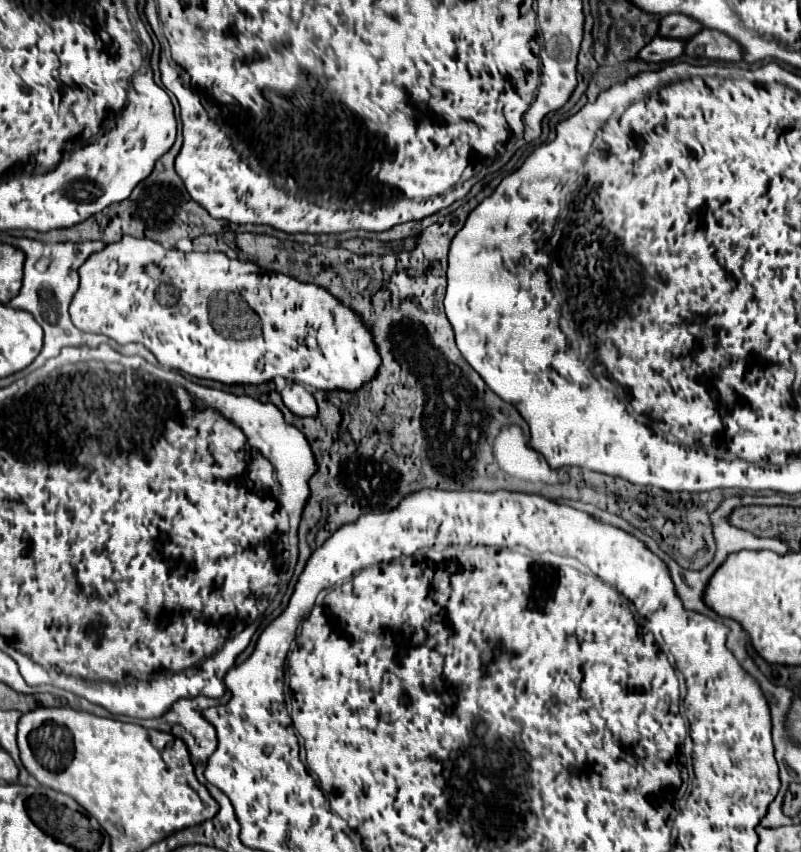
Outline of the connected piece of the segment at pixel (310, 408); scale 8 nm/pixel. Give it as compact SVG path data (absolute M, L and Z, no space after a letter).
M288 382L286 388L280 394L282 394L282 400L284 400L286 408L290 412L294 412L296 416L316 416L316 412L318 412L316 400L306 386Z

